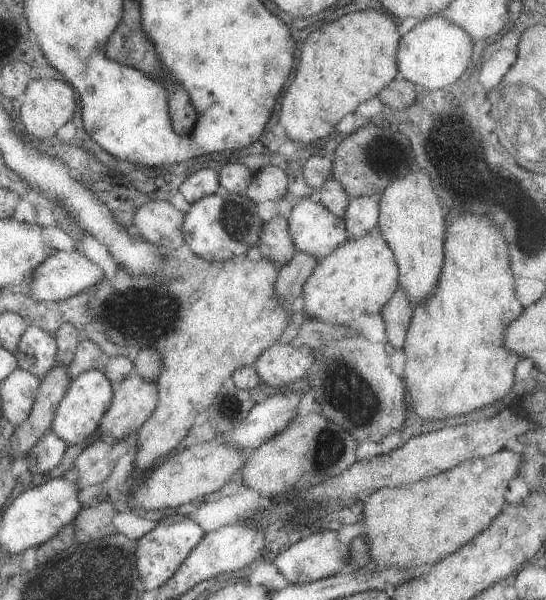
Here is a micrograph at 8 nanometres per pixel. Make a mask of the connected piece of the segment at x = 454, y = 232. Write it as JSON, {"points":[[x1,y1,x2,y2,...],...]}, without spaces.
{"points":[[467,213,461,217,447,217,445,231,443,265,433,294,422,305,411,309,398,287,380,310,387,342,395,350,401,348,405,356,405,367,400,378,404,386,404,405,407,413,419,422,461,416,502,399,513,386,514,368,519,361,501,347,503,329,522,313,523,308,514,297,514,278,509,273,511,269,507,265,505,243,499,231,493,229,493,225,489,225,485,219]]}

